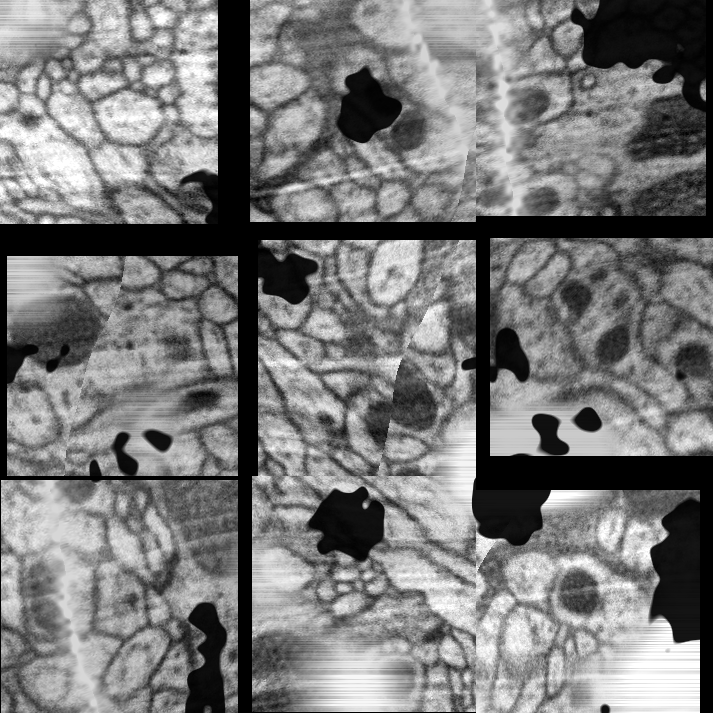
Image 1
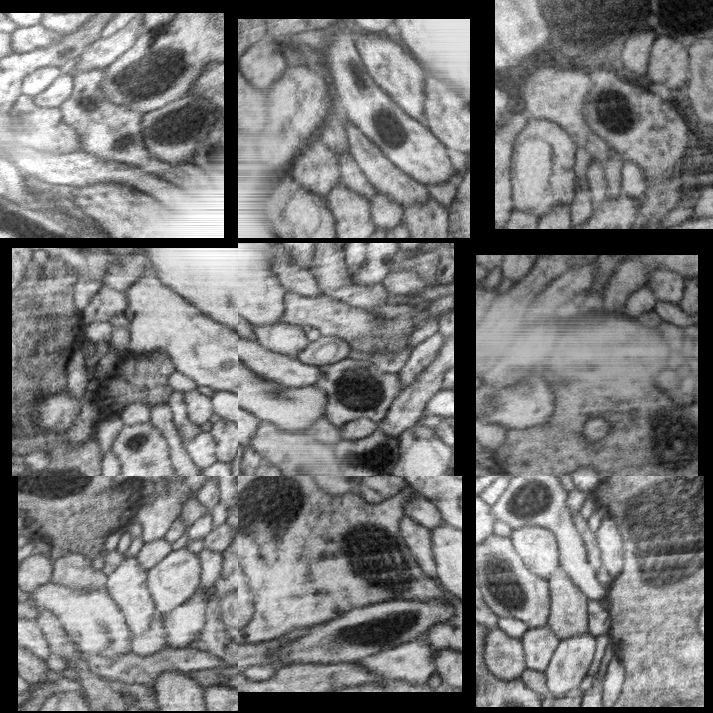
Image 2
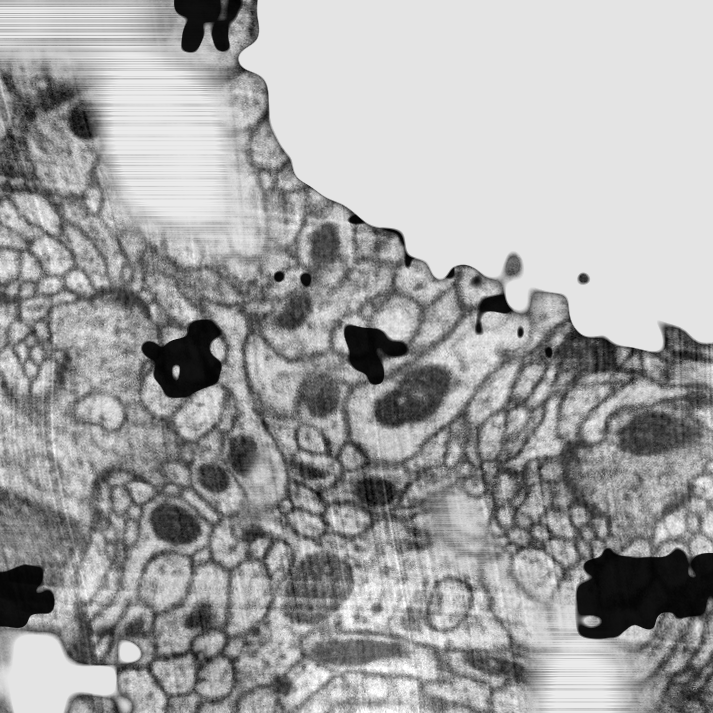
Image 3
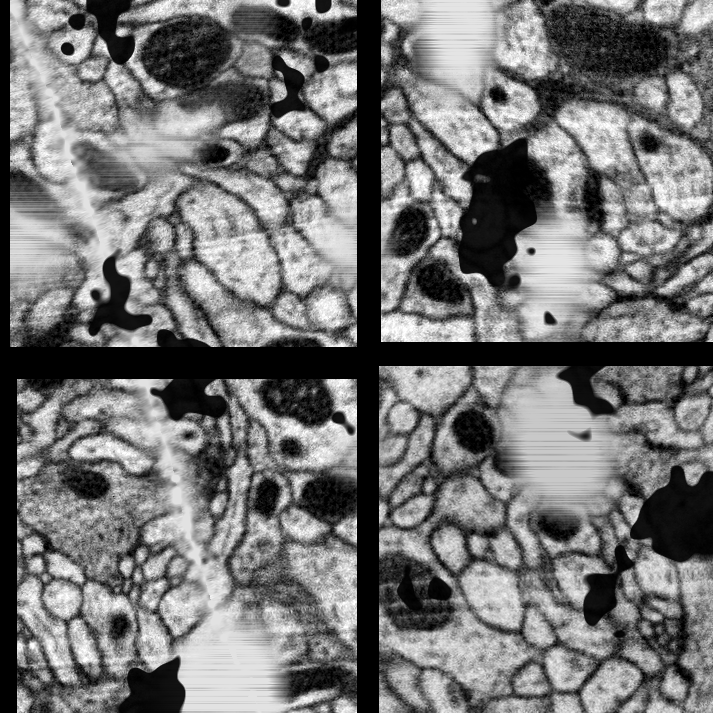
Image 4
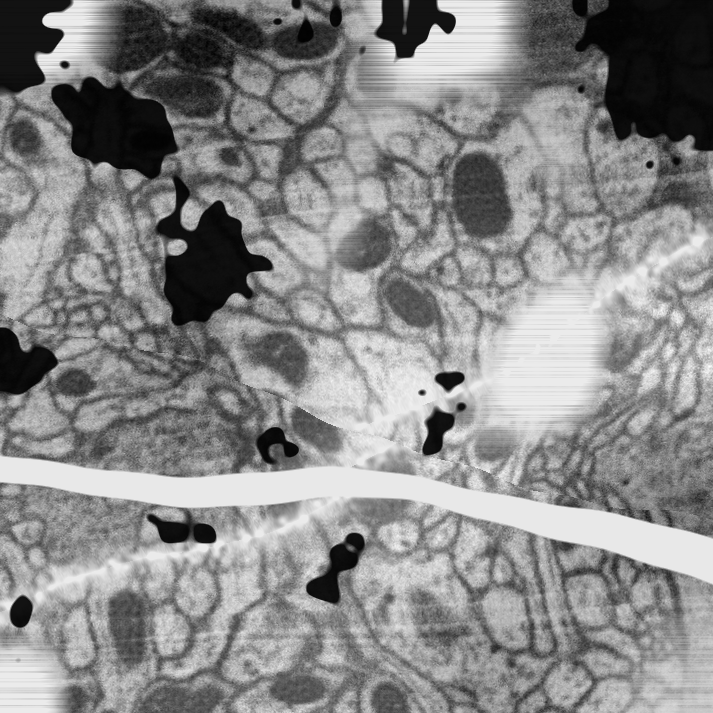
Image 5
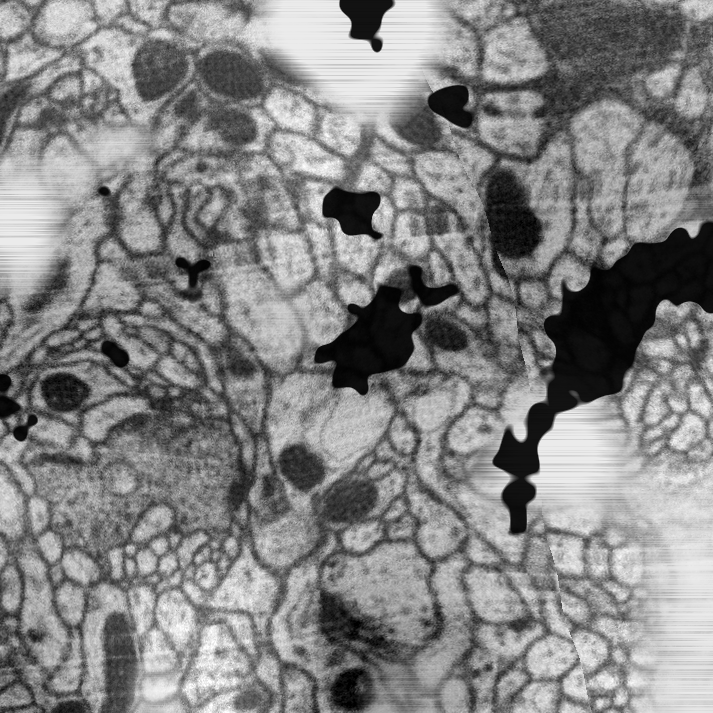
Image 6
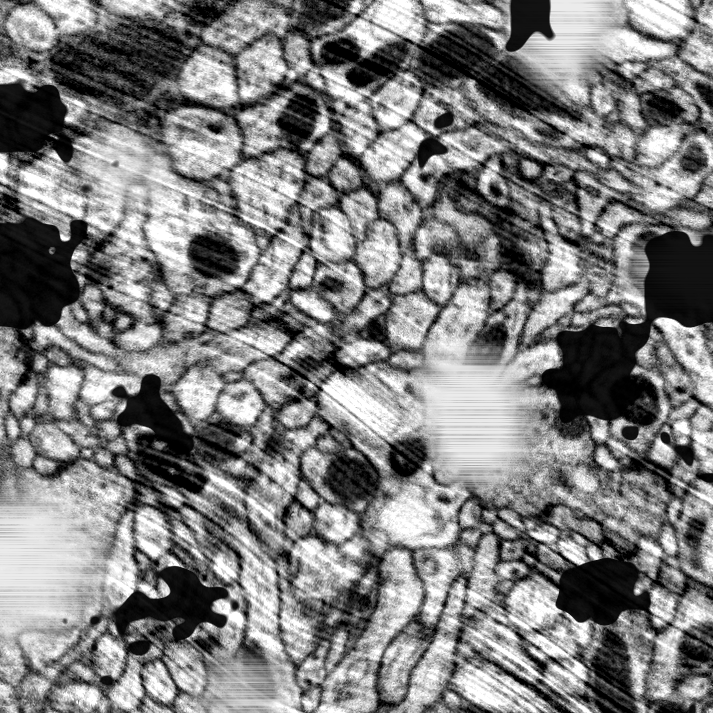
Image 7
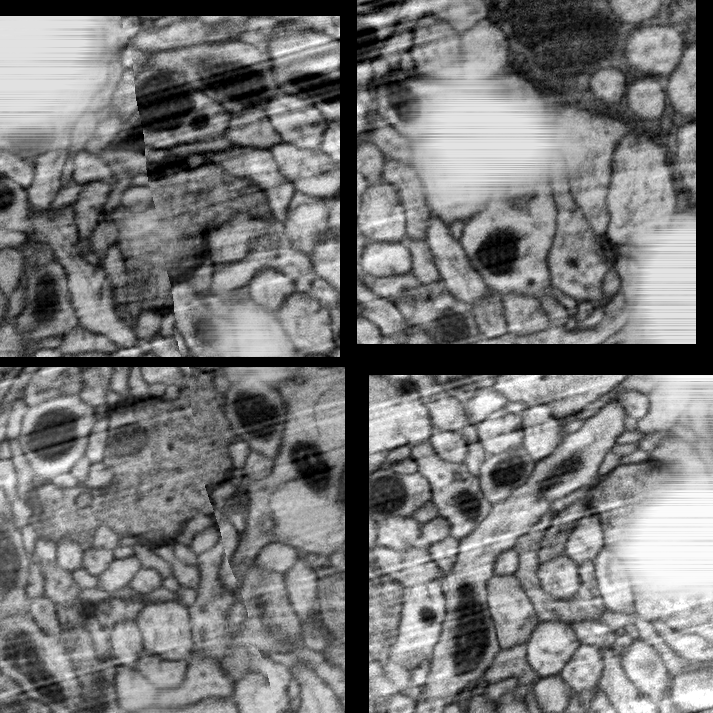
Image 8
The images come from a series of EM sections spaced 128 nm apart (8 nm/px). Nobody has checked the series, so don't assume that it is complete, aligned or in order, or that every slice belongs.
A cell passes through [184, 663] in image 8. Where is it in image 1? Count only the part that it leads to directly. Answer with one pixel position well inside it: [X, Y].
[70, 109]

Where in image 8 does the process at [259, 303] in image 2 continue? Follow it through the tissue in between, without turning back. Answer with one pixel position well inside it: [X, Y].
[308, 323]

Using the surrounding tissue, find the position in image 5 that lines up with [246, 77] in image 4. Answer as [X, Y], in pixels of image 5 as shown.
[190, 68]

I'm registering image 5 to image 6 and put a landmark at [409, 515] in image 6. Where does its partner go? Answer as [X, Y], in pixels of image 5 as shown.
[450, 527]

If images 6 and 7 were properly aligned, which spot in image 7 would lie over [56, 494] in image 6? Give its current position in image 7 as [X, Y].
[654, 501]

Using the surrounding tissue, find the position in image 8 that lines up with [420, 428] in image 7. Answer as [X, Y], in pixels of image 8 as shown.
[289, 418]

